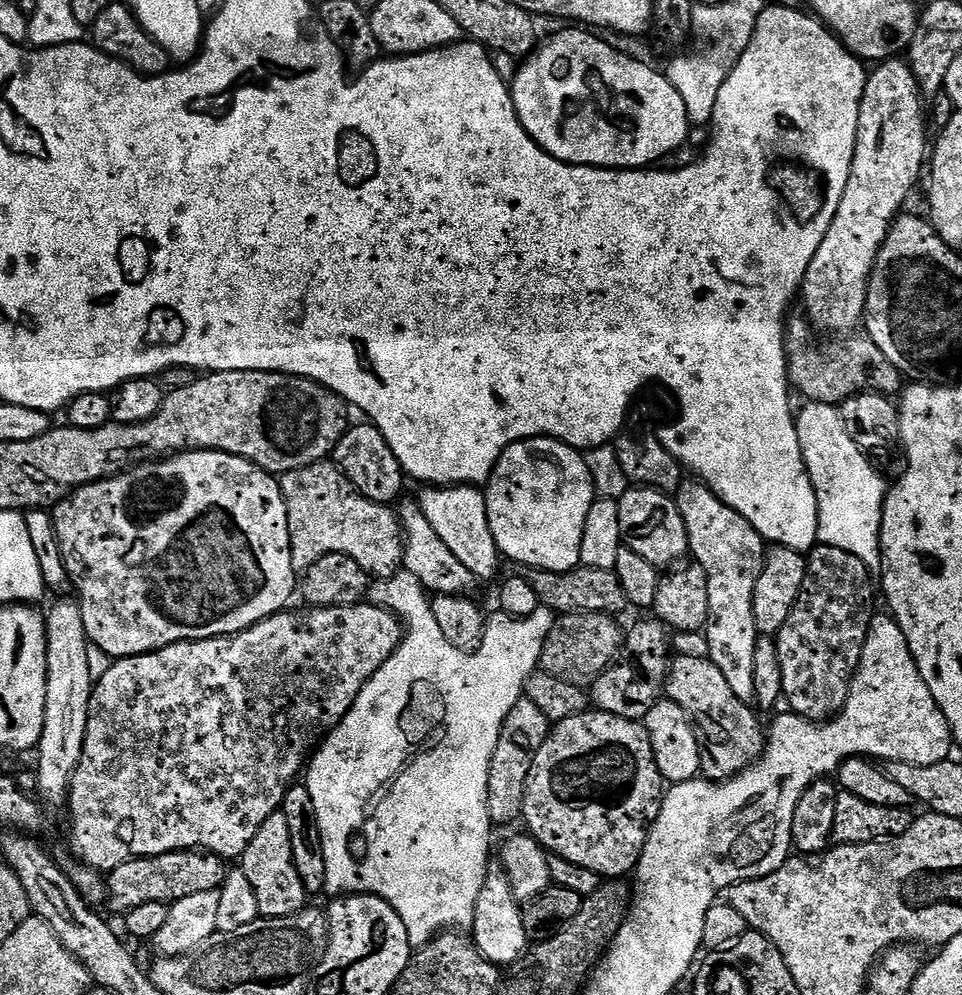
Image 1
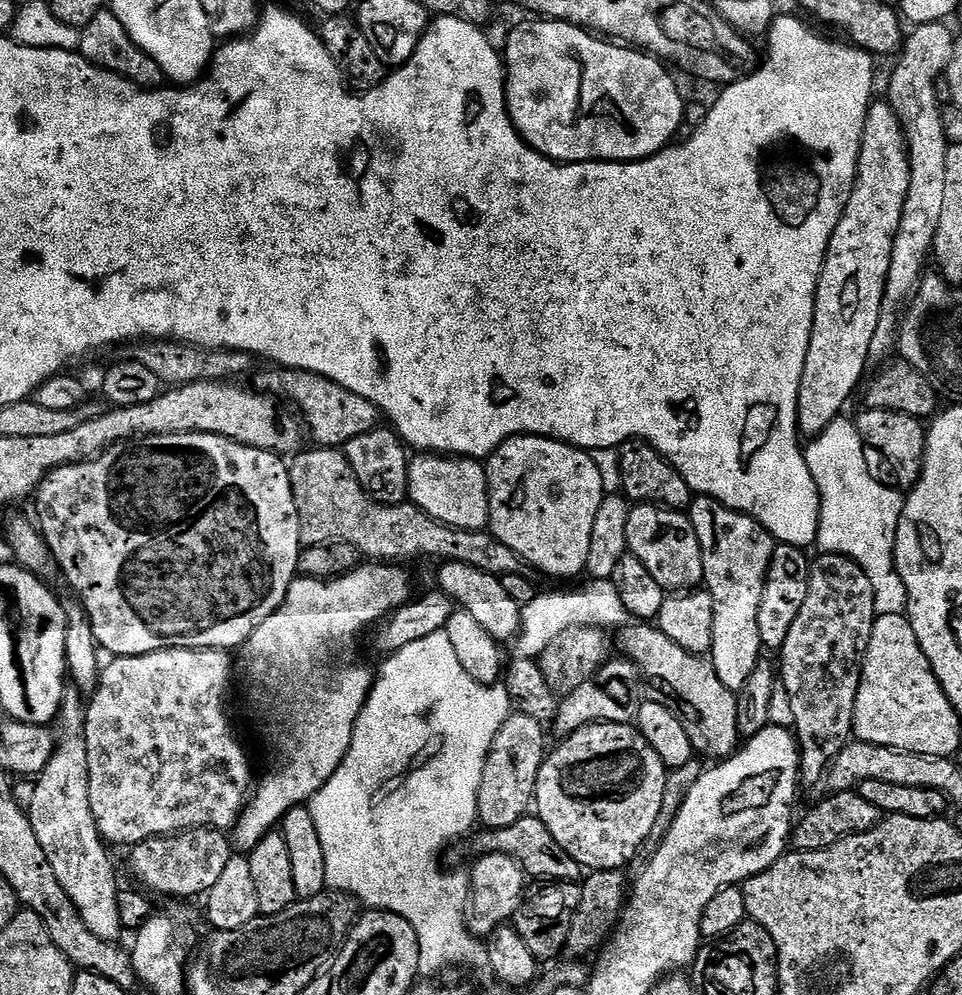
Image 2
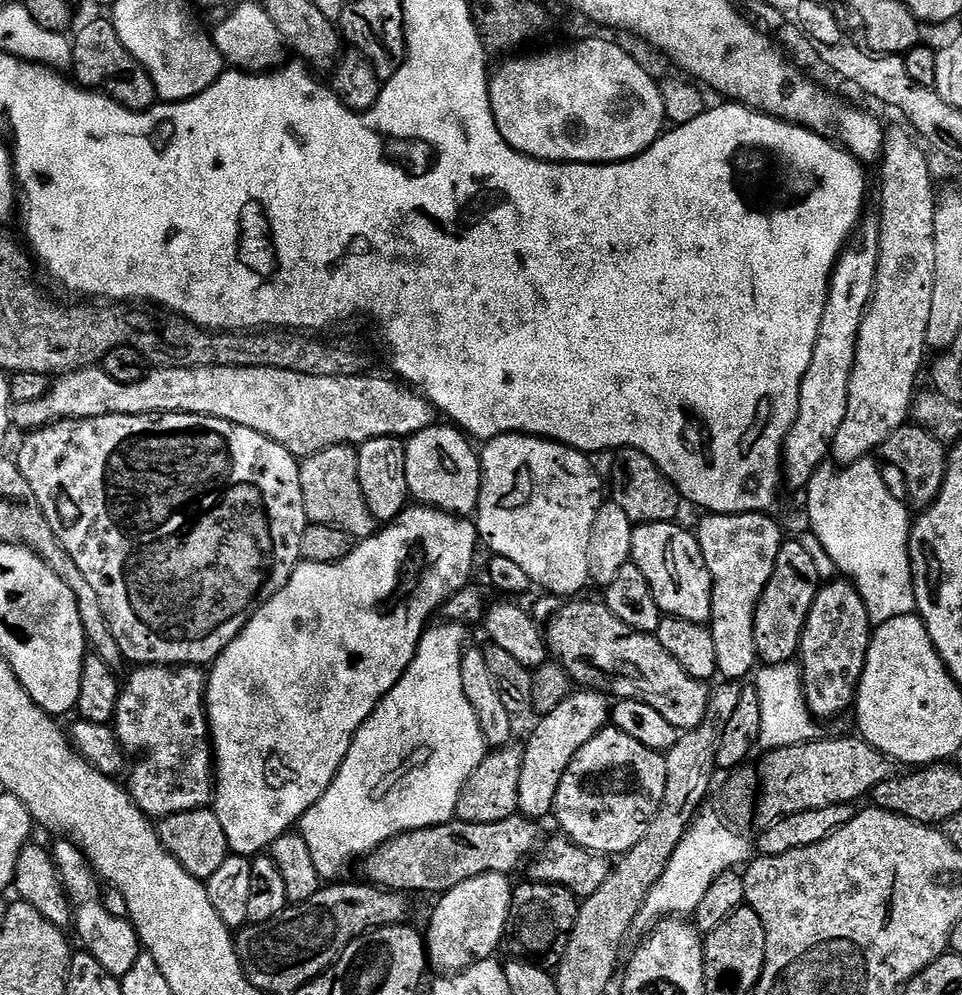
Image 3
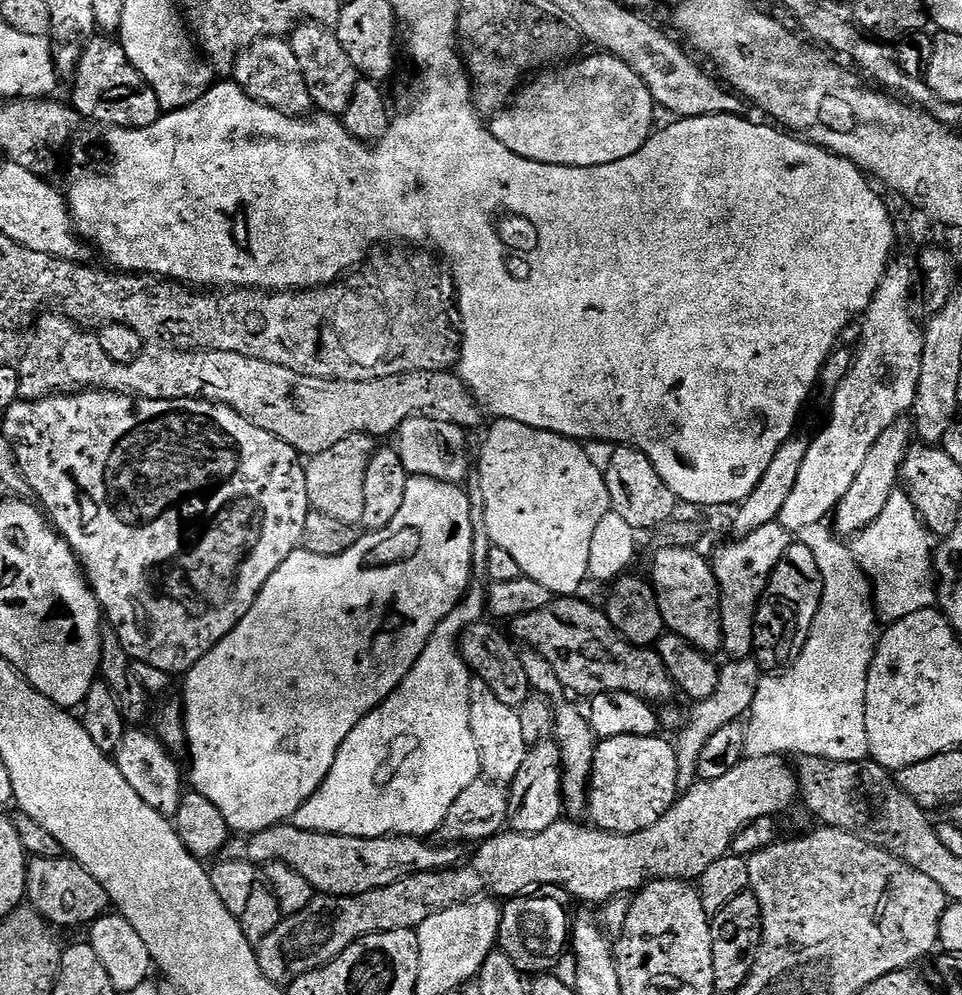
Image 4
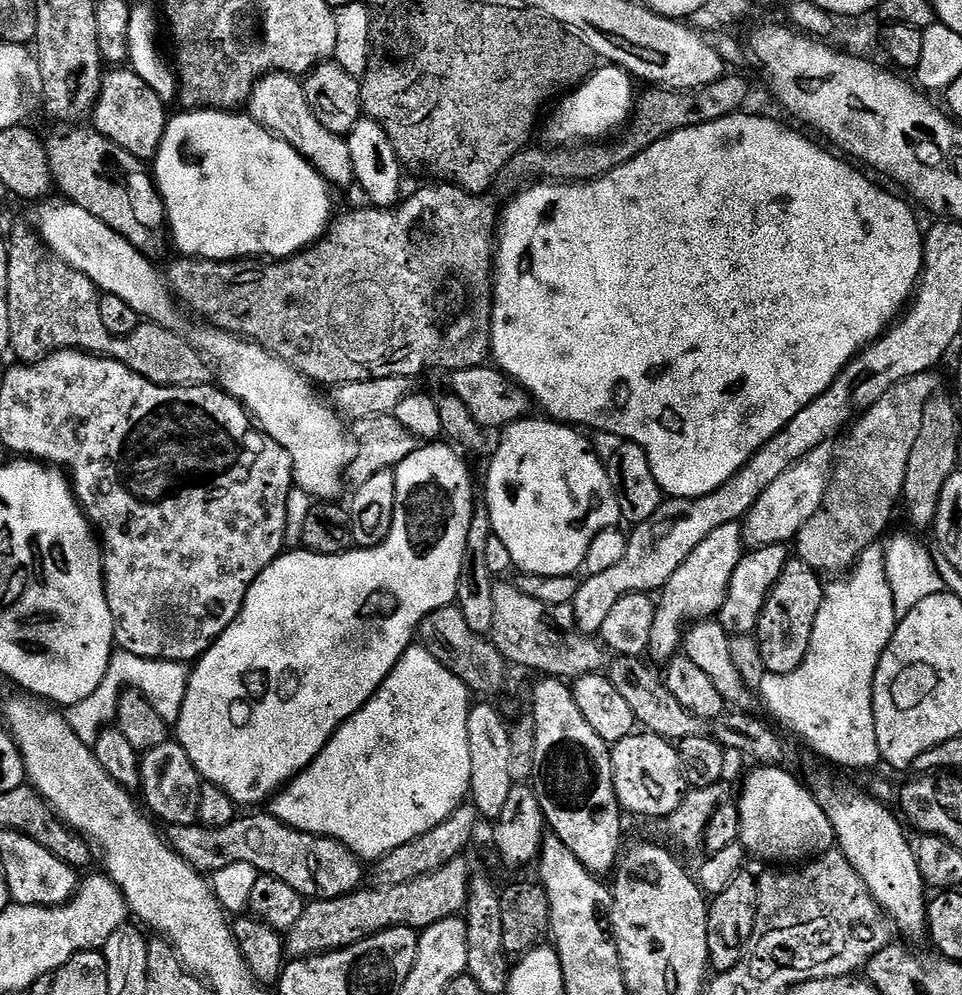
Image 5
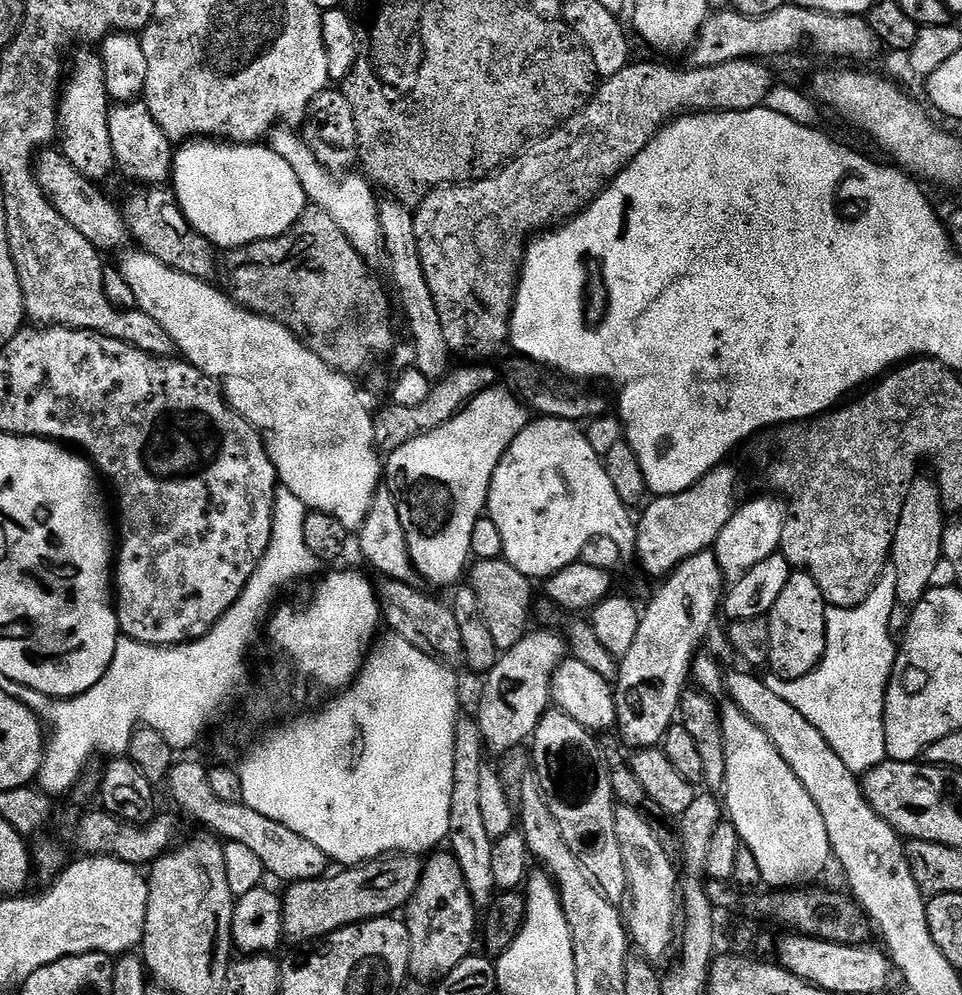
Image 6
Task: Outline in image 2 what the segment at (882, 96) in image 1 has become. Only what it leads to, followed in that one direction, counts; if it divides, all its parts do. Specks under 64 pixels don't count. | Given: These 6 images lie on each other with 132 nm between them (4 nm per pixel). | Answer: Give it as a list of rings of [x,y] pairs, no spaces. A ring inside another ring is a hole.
[[[873,102],[868,106],[866,122],[862,130],[862,142],[860,143],[860,157],[858,158],[858,166],[856,167],[854,190],[850,194],[850,202],[846,202],[846,210],[834,230],[834,234],[830,238],[830,242],[828,243],[828,256],[825,258],[824,265],[820,271],[820,281],[818,282],[818,290],[816,291],[816,305],[814,306],[814,326],[810,334],[810,346],[806,350],[806,366],[802,370],[802,382],[798,390],[798,414],[796,415],[796,419],[798,421],[799,431],[805,437],[815,438],[819,436],[822,430],[826,430],[826,426],[830,422],[841,419],[843,412],[840,411],[843,410],[844,403],[851,398],[852,391],[856,387],[856,391],[861,387],[862,381],[865,379],[864,371],[867,370],[868,364],[870,365],[870,342],[874,338],[874,330],[878,330],[880,311],[884,305],[884,283],[890,270],[890,254],[894,246],[898,222],[902,222],[902,206],[906,202],[906,190],[910,190],[910,162],[908,161],[908,143],[904,137],[904,127],[901,126],[899,118],[896,117],[896,111],[887,102],[880,102],[880,104],[879,102]]]

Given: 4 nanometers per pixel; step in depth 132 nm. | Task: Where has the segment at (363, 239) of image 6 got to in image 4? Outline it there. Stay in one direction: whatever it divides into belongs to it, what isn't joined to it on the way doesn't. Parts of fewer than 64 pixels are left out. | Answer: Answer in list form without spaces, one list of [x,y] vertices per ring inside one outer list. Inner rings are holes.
[[[267,36],[244,48],[232,66],[230,76],[250,98],[282,114],[304,118],[313,111],[314,105],[310,98],[310,90],[306,86],[306,78],[302,78],[298,58],[294,58],[294,50],[287,39]]]

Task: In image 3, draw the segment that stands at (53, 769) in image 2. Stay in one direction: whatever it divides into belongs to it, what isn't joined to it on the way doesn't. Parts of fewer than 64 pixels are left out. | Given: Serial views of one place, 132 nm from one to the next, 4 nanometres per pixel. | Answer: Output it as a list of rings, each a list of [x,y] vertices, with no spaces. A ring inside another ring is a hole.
[[[60,838],[54,847],[56,868],[64,882],[74,908],[74,932],[80,935],[83,951],[88,952],[102,964],[102,969],[110,975],[122,978],[138,962],[142,955],[140,939],[131,920],[123,915],[106,910],[102,896],[102,884],[84,853],[67,838]]]

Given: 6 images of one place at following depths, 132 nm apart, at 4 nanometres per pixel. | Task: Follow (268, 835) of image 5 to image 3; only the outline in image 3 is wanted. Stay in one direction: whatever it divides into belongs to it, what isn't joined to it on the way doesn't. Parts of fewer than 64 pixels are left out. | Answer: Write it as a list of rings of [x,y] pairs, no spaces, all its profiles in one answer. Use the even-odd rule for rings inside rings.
[[[517,814],[502,818],[502,822],[485,824],[462,822],[453,818],[446,824],[404,832],[393,840],[379,844],[367,857],[367,879],[373,885],[393,892],[443,894],[487,872],[512,874],[515,868],[523,866],[524,859],[526,864],[529,858],[537,855],[542,844],[540,827],[537,821]]]

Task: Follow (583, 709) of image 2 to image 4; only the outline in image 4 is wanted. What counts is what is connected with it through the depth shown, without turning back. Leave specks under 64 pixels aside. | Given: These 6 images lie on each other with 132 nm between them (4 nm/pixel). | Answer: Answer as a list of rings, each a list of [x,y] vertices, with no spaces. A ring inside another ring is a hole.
[[[555,739],[529,747],[522,770],[513,778],[508,793],[507,827],[518,834],[542,834],[562,819],[564,800],[560,795],[560,747]]]

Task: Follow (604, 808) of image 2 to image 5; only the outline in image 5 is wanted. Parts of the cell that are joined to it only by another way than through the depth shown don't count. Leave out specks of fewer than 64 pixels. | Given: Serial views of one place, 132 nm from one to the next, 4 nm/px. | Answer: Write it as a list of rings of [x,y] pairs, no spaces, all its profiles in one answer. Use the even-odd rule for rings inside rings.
[[[640,730],[611,745],[611,749],[616,797],[625,813],[667,818],[671,812],[678,810],[690,787],[684,777],[680,749],[673,741],[664,740],[647,730]]]

